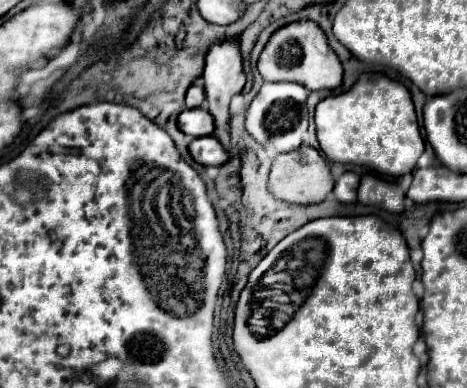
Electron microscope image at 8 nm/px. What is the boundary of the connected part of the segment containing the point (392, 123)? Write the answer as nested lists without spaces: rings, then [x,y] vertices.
[[[364,74],[348,92],[324,98],[316,106],[314,120],[320,150],[328,160],[364,166],[380,176],[398,178],[412,172],[424,152],[424,140],[418,130],[408,90],[400,82],[388,80],[382,74]]]

